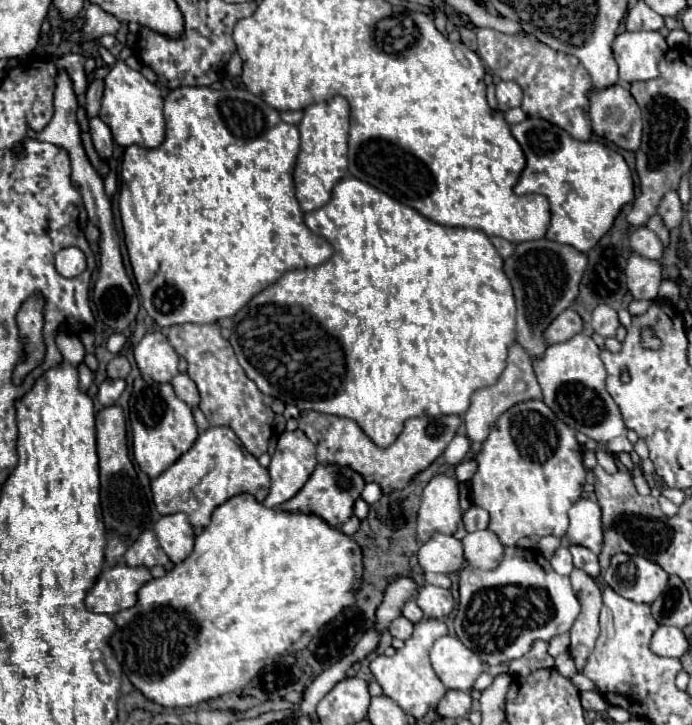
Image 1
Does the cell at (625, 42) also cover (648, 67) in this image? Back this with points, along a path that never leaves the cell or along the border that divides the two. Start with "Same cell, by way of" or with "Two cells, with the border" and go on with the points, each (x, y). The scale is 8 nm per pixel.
Same cell, by way of (640, 53)

